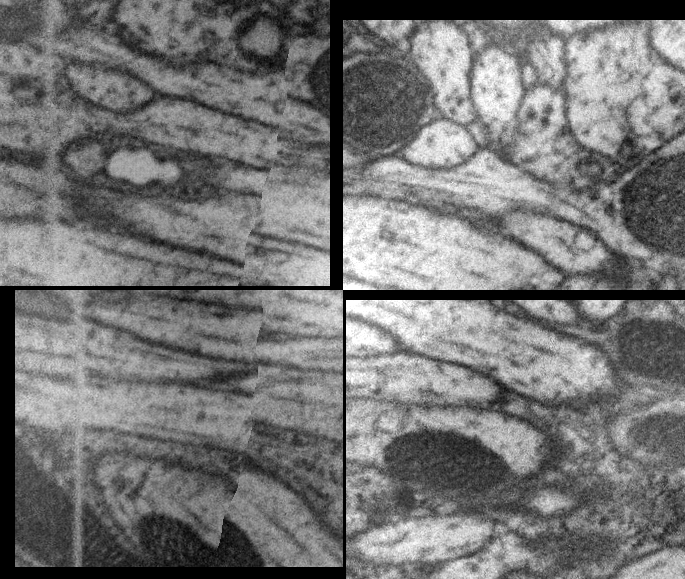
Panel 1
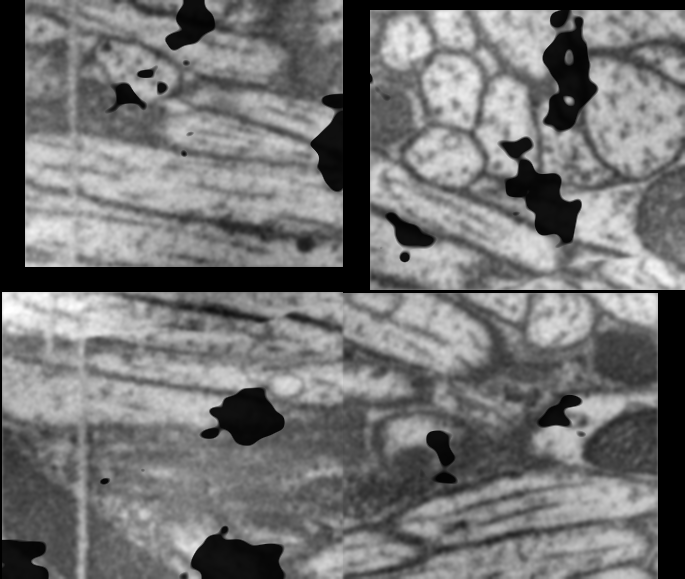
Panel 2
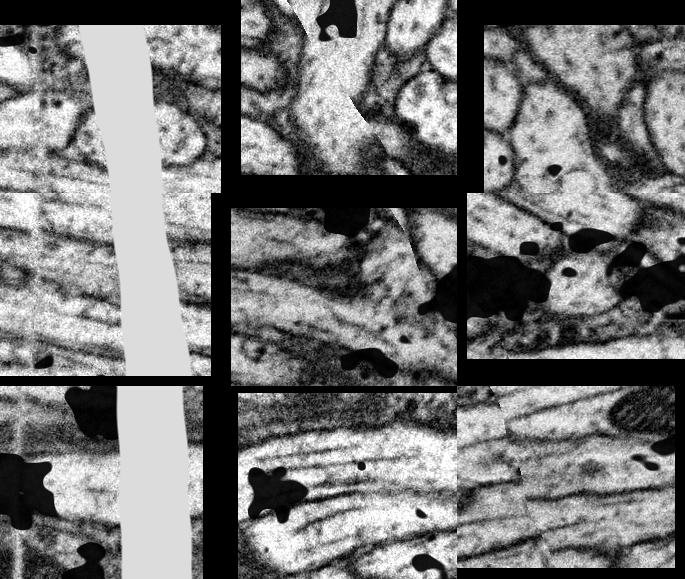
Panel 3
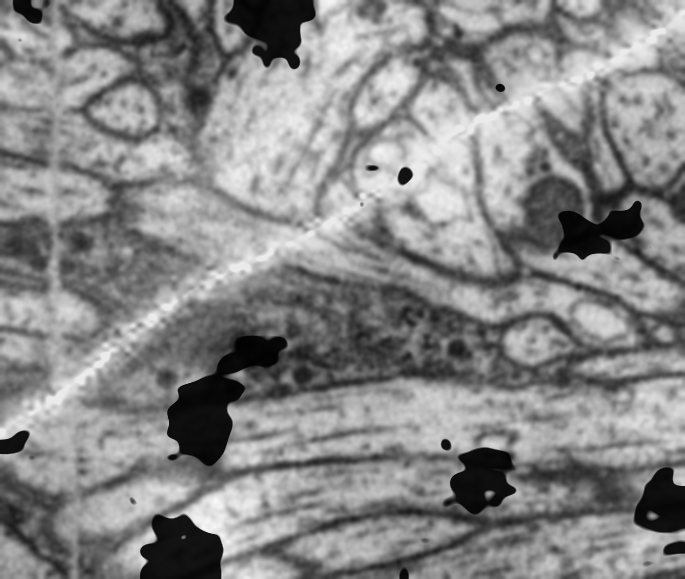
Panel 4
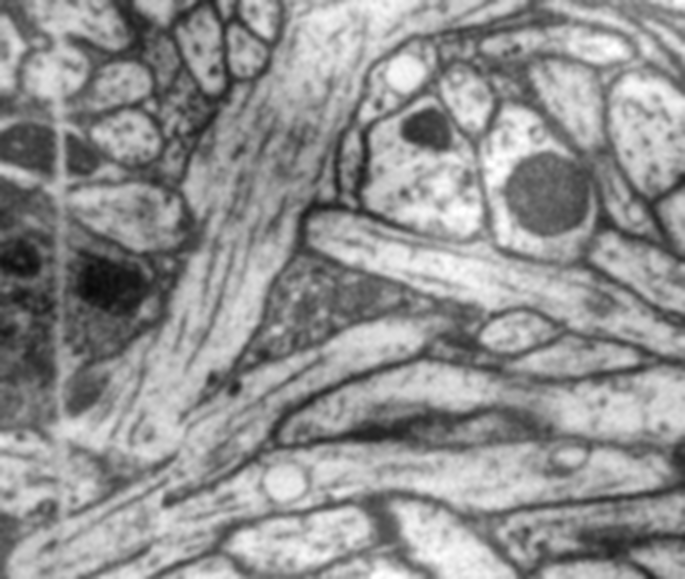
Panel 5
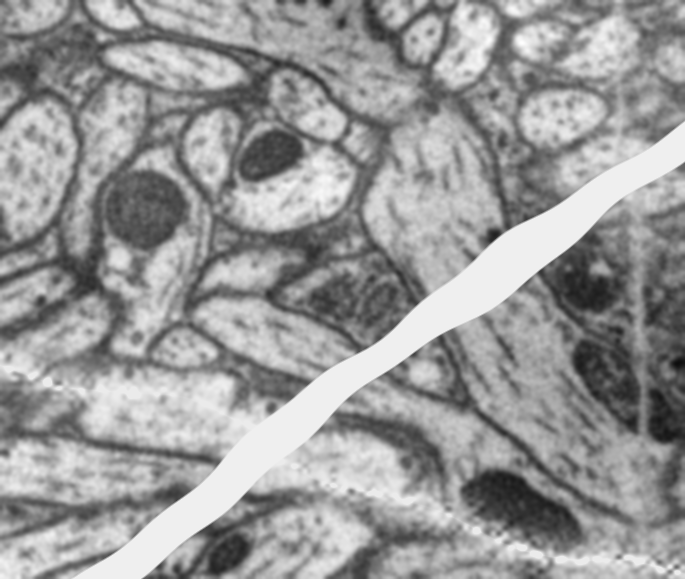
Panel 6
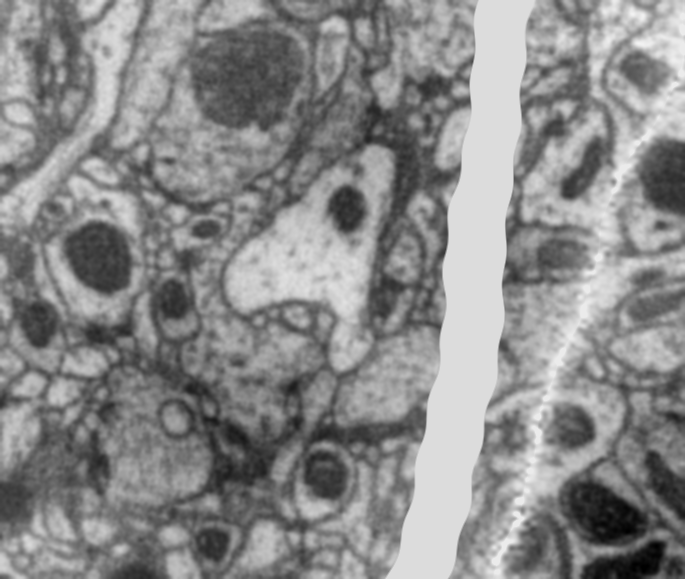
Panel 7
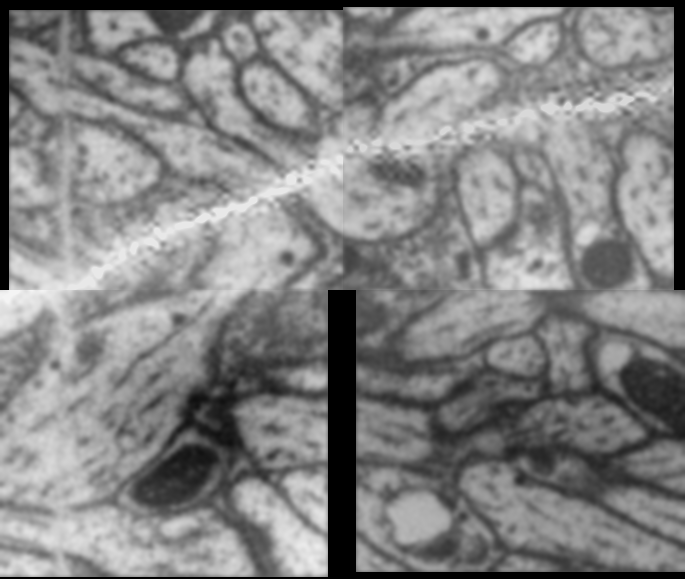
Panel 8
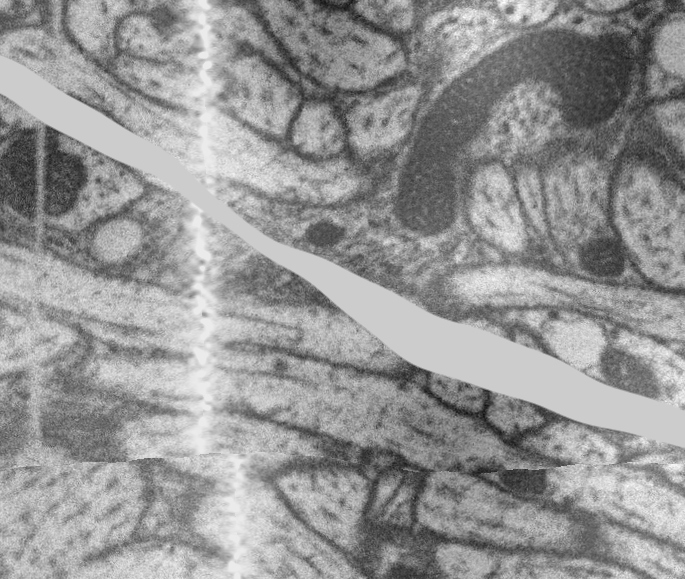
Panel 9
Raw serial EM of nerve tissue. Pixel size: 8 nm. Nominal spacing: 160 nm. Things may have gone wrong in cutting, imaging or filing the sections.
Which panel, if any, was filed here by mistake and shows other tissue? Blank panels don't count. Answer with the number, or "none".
7

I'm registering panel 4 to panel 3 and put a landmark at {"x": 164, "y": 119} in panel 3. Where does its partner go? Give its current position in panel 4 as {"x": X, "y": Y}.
{"x": 122, "y": 86}

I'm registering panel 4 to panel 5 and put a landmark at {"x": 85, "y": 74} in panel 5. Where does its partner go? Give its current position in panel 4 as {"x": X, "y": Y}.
{"x": 80, "y": 57}

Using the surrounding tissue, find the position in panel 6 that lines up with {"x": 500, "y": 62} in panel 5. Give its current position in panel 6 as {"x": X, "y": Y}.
{"x": 193, "y": 77}

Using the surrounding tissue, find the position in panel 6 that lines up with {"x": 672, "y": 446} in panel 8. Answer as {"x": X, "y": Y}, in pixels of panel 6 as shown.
{"x": 14, "y": 440}

